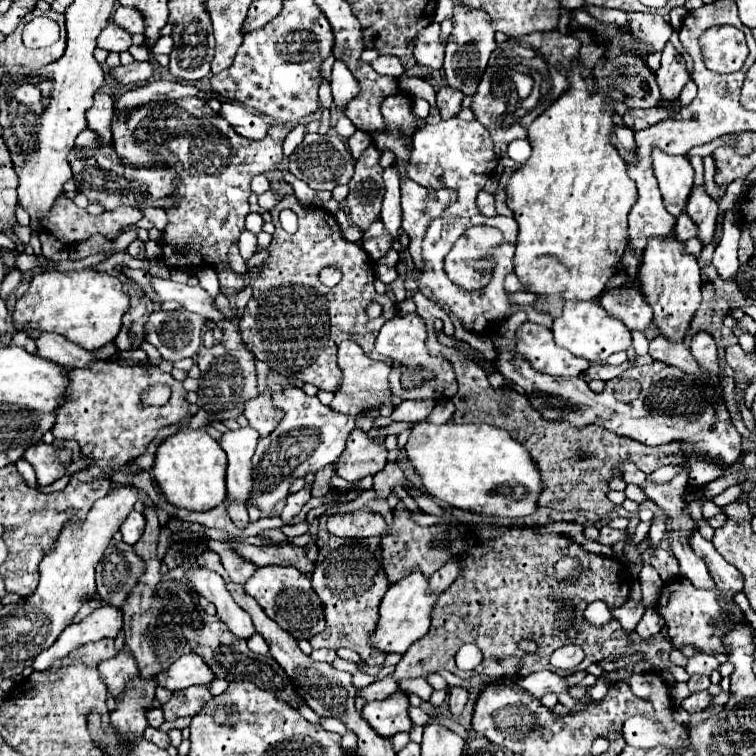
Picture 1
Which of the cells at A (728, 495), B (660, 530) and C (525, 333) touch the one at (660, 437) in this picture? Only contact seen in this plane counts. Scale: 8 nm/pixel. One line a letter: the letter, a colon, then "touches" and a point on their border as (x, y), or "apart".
A: apart
B: apart
C: touches (542, 372)

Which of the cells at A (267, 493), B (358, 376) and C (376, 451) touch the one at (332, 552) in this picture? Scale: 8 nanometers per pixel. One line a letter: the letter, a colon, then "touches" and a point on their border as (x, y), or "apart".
A: apart
B: apart
C: apart

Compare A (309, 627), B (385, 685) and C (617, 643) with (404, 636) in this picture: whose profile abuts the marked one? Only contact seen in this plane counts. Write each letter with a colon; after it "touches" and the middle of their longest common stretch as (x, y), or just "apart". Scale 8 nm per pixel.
A: apart
B: apart
C: touches (428, 628)

